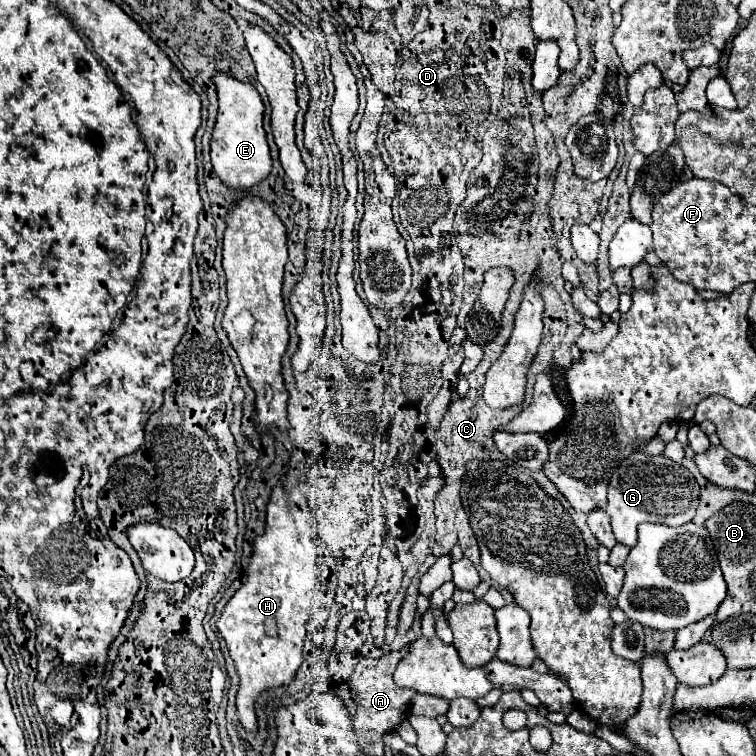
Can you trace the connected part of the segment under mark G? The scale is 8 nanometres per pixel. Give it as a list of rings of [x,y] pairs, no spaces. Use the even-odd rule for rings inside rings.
[[[632,453],[628,459],[622,459],[622,463],[618,465],[618,469],[610,479],[606,513],[610,517],[612,531],[618,543],[634,547],[638,539],[636,527],[640,523],[648,521],[670,527],[684,525],[694,519],[698,501],[700,501],[700,487],[686,467],[666,459],[664,455],[650,457],[644,453]]]

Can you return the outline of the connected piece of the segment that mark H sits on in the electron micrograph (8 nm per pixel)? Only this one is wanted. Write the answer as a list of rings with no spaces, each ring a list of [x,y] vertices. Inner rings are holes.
[[[278,485],[268,503],[266,531],[254,541],[254,555],[250,557],[246,581],[228,601],[216,623],[240,675],[236,717],[244,731],[252,735],[258,733],[256,699],[264,691],[292,683],[302,665],[306,621],[310,617],[312,597],[320,589],[318,573],[316,529],[310,527],[304,537],[298,537],[294,519],[288,515],[284,485]]]

